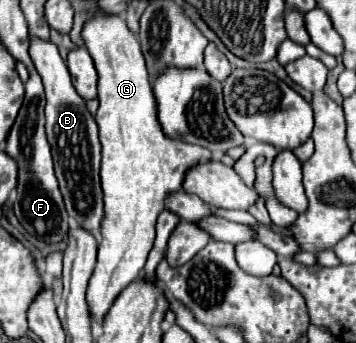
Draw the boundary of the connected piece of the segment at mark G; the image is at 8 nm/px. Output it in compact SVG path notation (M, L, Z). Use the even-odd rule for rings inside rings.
M90 16L82 28L82 40L98 72L100 108L96 122L102 144L100 178L106 206L100 222L102 240L98 246L98 262L86 290L86 302L92 322L102 324L118 294L144 272L148 252L154 246L156 220L164 210L168 194L182 188L188 168L200 160L210 160L212 154L202 146L172 140L162 134L160 122L156 120L156 96L152 94L140 42L128 28L124 16Z

